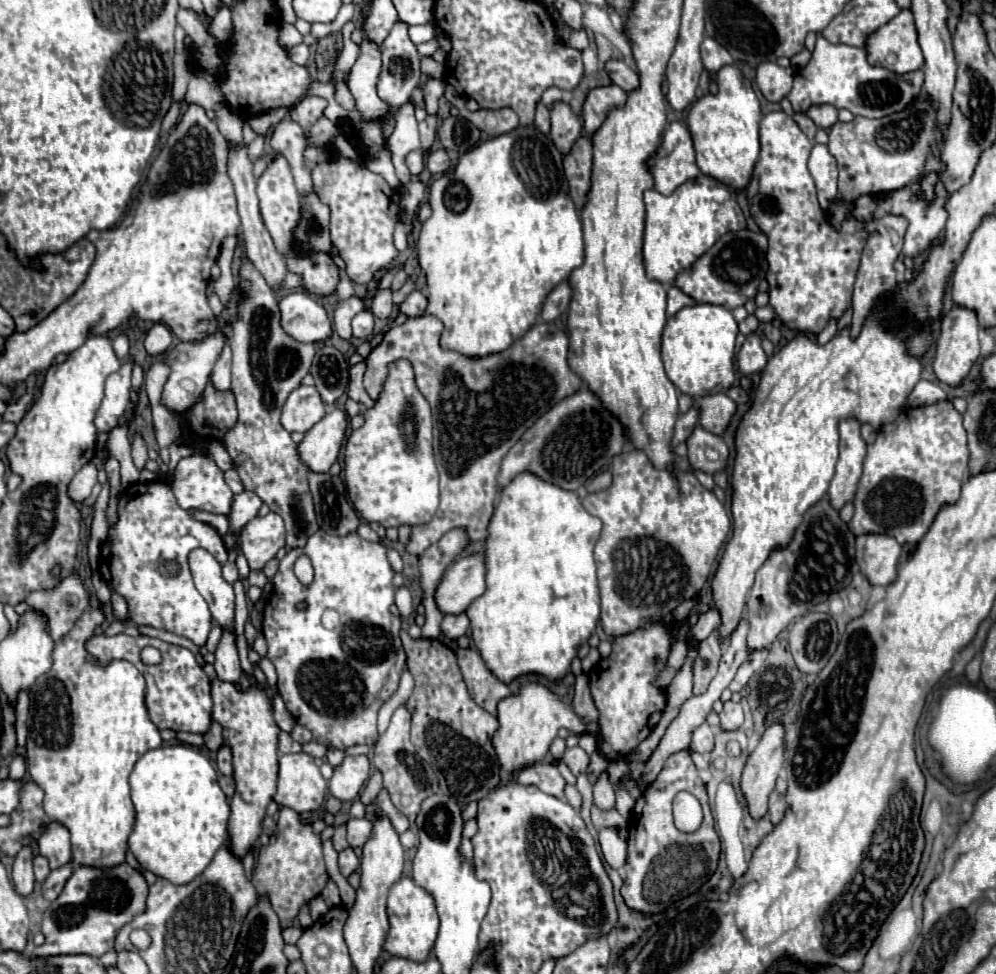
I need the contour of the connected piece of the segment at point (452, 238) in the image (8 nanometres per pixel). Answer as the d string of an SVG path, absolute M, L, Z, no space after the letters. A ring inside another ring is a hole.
M520 125L508 133L492 137L490 141L488 139L482 141L472 151L466 151L458 159L458 165L452 171L446 171L442 177L438 177L430 185L430 207L432 207L432 215L422 225L420 239L418 239L418 257L420 257L420 267L426 273L426 281L428 281L428 299L430 299L428 313L438 317L444 323L444 331L442 331L442 339L440 339L444 349L454 349L454 351L460 351L462 355L470 355L470 357L482 357L482 355L500 353L500 351L508 349L514 339L520 339L536 323L536 317L540 313L542 301L546 299L546 295L560 281L568 279L568 275L576 267L580 267L580 263L584 263L582 223L580 223L576 207L568 195L568 183L566 183L564 169L562 169L562 153L556 149L556 145L550 141L548 135L538 131L536 125L526 125L526 127Z

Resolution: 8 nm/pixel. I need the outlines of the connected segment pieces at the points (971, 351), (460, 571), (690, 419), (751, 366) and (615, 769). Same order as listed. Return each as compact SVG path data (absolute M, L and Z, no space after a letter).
M952 307L944 317L942 317L942 331L936 341L936 357L934 357L934 373L936 377L950 385L950 387L960 387L962 381L968 377L972 365L976 363L980 355L980 340L978 339L978 319L976 313L964 307Z
M470 555L452 563L436 587L436 607L444 615L464 613L484 593L484 557Z
M692 407L688 413L678 415L676 431L674 431L674 437L672 437L672 447L676 447L678 443L686 441L688 435L692 433L692 429L694 429L696 423L698 423L698 411L696 411L696 407Z
M748 333L738 353L738 369L744 375L750 375L750 373L760 373L764 365L766 365L766 353L762 349L762 339L756 333Z
M616 759L616 761L612 761L610 763L610 767L608 767L608 773L610 773L610 777L612 777L612 781L618 781L624 773L626 773L626 769L628 769L628 763L626 763L626 759Z

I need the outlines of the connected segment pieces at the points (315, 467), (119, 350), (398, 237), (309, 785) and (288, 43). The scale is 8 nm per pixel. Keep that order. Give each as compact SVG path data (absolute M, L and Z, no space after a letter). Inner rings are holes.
M336 407L304 435L304 441L298 443L298 453L308 469L316 473L330 471L332 463L338 459L346 427L348 415Z
M118 335L114 339L114 351L122 361L128 359L128 349L130 349L130 337L128 335Z
M398 223L396 225L396 231L394 231L394 247L400 251L400 249L408 249L408 239L406 239L406 233L410 233L412 227L410 225L404 225L404 223Z
M302 751L280 755L278 763L282 765L278 773L278 791L274 795L274 801L278 805L294 809L296 813L322 809L328 781L320 775L314 759Z
M284 23L284 25L280 27L280 45L288 51L288 49L292 49L292 47L298 45L298 43L302 43L302 35L298 33L298 29L296 29L294 25Z

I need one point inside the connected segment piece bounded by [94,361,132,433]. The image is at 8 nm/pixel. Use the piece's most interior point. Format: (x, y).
(116, 400)

